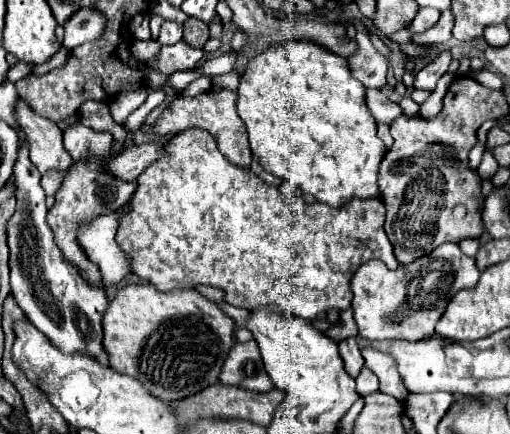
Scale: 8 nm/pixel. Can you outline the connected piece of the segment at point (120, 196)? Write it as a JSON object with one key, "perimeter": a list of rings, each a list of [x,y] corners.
{"perimeter":[[[91,159],[89,163],[81,161],[81,163],[73,165],[67,171],[67,177],[65,177],[61,189],[55,193],[55,205],[47,213],[47,225],[51,227],[51,231],[55,235],[55,243],[61,249],[61,255],[65,257],[65,261],[79,267],[81,275],[85,275],[85,281],[89,281],[93,287],[103,287],[101,271],[97,271],[97,265],[93,265],[93,263],[89,263],[89,259],[85,259],[85,253],[81,251],[81,245],[77,243],[77,231],[79,231],[81,223],[89,223],[101,215],[109,215],[109,213],[117,211],[119,207],[123,207],[133,197],[135,187],[137,187],[135,183],[119,181],[119,179],[111,177],[109,173],[105,173],[103,161]]]}

